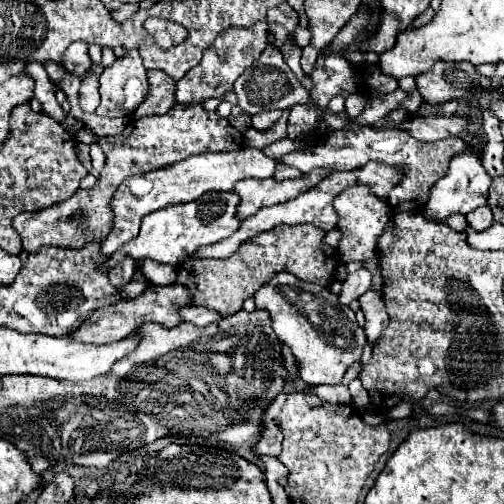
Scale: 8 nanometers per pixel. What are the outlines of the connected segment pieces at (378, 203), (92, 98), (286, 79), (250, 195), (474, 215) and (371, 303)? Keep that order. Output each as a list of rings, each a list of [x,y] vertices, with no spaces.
[[[353,185],[351,189],[345,189],[345,193],[339,193],[333,201],[333,207],[337,209],[337,227],[343,233],[339,241],[339,257],[349,263],[349,261],[363,261],[369,257],[377,255],[377,239],[385,229],[385,223],[389,221],[391,209],[381,197],[373,197],[365,185]]]
[[[89,73],[81,81],[79,105],[85,113],[93,113],[97,109],[97,105],[99,105],[99,85],[97,85],[97,75],[95,73]]]
[[[271,43],[265,47],[261,57],[249,69],[245,69],[245,73],[235,81],[233,89],[239,97],[239,107],[243,111],[247,111],[249,115],[261,113],[263,109],[265,111],[269,111],[269,109],[289,109],[295,103],[309,103],[307,89],[301,83],[297,85],[295,73],[285,63],[281,51],[277,47],[273,47]]]
[[[315,169],[309,175],[303,175],[303,179],[293,181],[275,181],[275,179],[243,179],[235,185],[235,193],[241,197],[241,203],[237,207],[237,219],[245,221],[245,217],[251,217],[263,207],[285,203],[299,193],[311,189],[317,185],[329,171]]]
[[[485,205],[485,207],[479,207],[477,211],[471,211],[471,213],[467,215],[467,221],[469,221],[469,225],[471,225],[473,229],[483,231],[493,224],[493,213],[491,213],[491,209]]]
[[[367,291],[367,293],[363,293],[359,297],[359,303],[361,303],[361,309],[365,313],[365,333],[367,333],[367,339],[369,339],[371,347],[375,347],[379,337],[381,337],[381,331],[389,323],[383,297],[381,297],[379,291]]]

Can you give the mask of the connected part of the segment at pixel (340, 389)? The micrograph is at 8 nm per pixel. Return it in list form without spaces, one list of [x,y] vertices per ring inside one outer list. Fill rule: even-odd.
[[[311,385],[315,395],[325,403],[349,403],[351,395],[345,385]]]

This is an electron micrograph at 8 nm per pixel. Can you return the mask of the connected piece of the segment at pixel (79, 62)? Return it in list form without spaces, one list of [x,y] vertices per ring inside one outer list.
[[[75,41],[73,45],[69,45],[69,49],[65,51],[63,65],[69,73],[73,73],[77,77],[83,77],[93,67],[91,55],[89,55],[89,43]]]

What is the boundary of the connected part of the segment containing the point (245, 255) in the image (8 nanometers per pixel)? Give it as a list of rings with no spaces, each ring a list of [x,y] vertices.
[[[277,225],[277,229],[257,233],[257,237],[243,241],[237,253],[233,253],[233,257],[227,257],[225,261],[191,257],[177,269],[177,283],[183,283],[189,289],[193,305],[217,311],[221,317],[237,313],[241,309],[241,305],[237,305],[237,297],[253,297],[261,283],[265,285],[265,281],[273,279],[281,271],[293,273],[305,283],[329,287],[335,281],[339,257],[335,249],[323,243],[323,237],[325,231],[317,229],[315,225]]]

